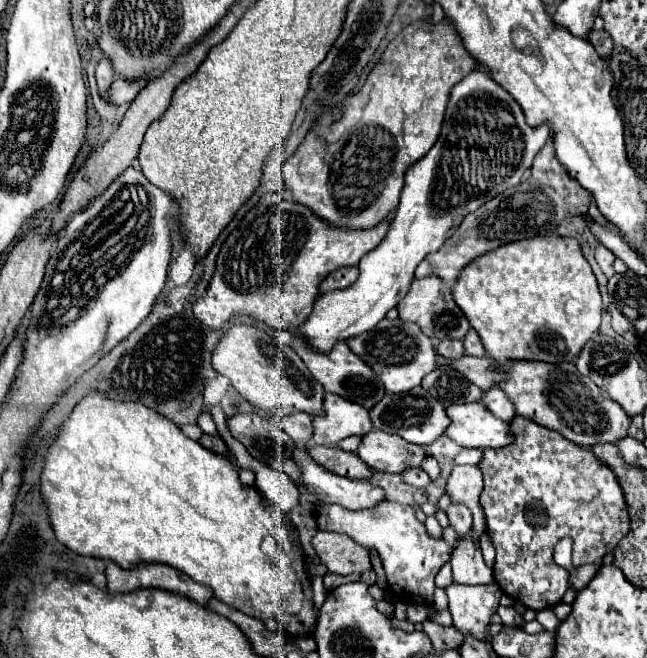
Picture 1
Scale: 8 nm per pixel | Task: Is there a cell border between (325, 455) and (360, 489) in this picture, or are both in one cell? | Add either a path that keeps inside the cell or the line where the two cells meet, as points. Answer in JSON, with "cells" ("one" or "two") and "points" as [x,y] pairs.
{"cells":"two","points":[[308,444],[308,455],[311,455],[313,460],[327,468],[328,471],[346,476],[347,478],[368,479]]}

